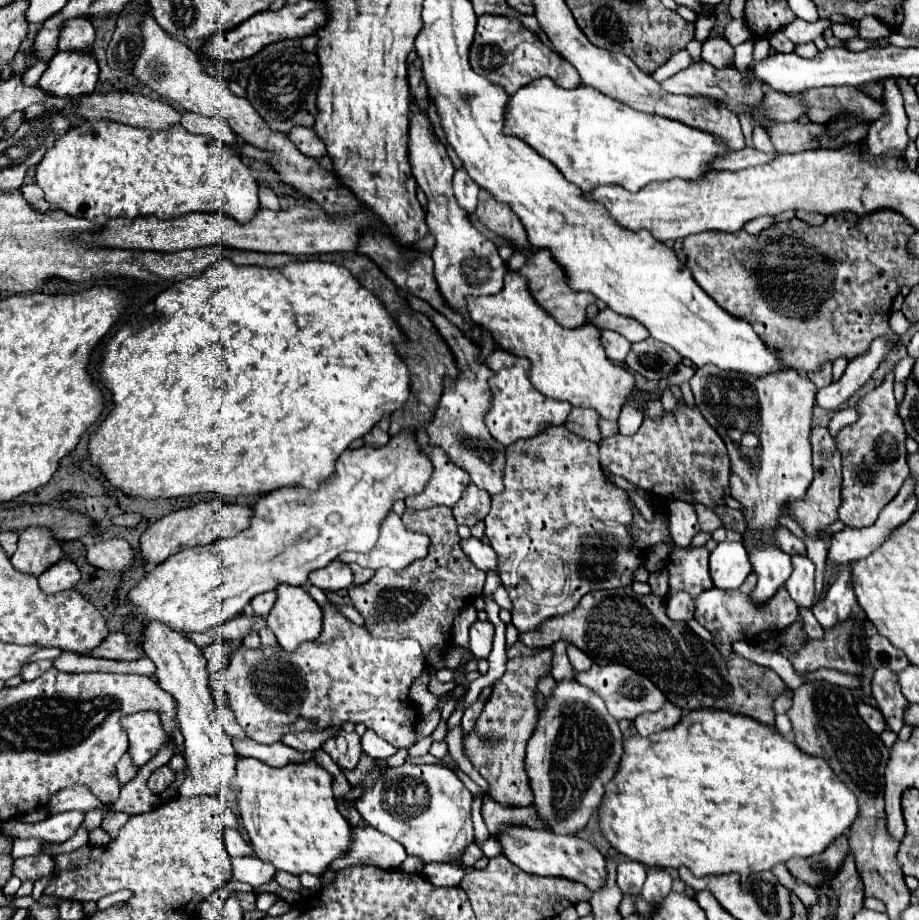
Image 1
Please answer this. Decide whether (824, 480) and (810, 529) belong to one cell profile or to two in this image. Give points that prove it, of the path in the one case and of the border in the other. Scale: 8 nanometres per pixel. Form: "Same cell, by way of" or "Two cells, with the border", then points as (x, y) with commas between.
Same cell, by way of (812, 504)

